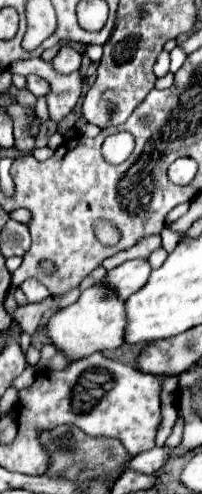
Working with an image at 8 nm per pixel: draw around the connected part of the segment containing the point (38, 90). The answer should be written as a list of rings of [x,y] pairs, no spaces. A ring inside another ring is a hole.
[[[26,76],[26,88],[34,94],[34,96],[46,96],[48,92],[48,84],[44,80],[40,80],[40,76]]]

